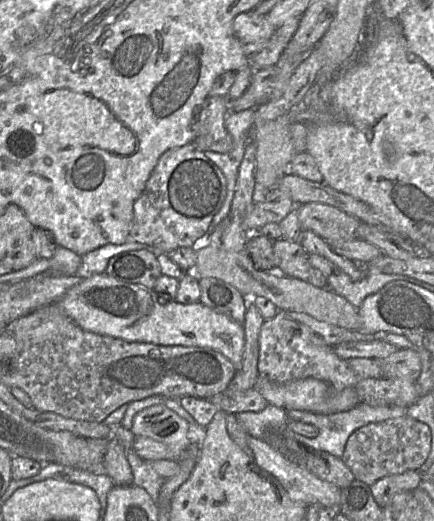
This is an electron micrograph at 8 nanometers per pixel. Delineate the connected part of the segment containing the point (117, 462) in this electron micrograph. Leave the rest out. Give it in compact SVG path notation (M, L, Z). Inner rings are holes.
M128 429L120 430L119 434L120 437L110 436L102 467L115 484L129 486L134 483L127 456L133 451L136 436Z

